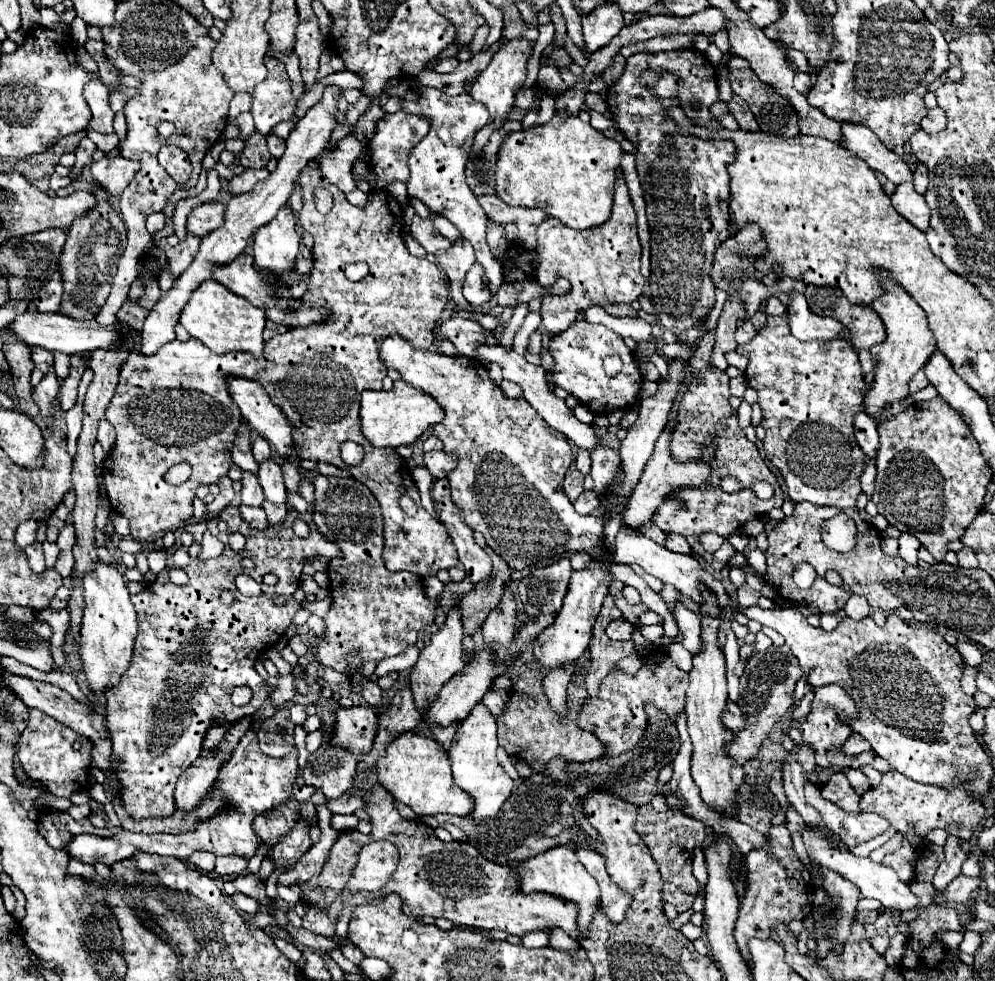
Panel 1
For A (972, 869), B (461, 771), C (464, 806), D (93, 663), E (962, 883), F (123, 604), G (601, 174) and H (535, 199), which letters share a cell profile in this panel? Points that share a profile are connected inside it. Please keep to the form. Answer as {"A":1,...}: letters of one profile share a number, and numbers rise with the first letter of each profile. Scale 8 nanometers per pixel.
{"A":1,"B":2,"C":3,"D":4,"E":5,"F":4,"G":6,"H":6}

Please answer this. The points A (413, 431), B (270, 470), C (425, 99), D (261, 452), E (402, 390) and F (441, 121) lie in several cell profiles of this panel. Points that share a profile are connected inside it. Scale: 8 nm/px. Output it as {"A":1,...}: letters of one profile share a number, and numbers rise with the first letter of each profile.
{"A":1,"B":2,"C":3,"D":4,"E":1,"F":3}

